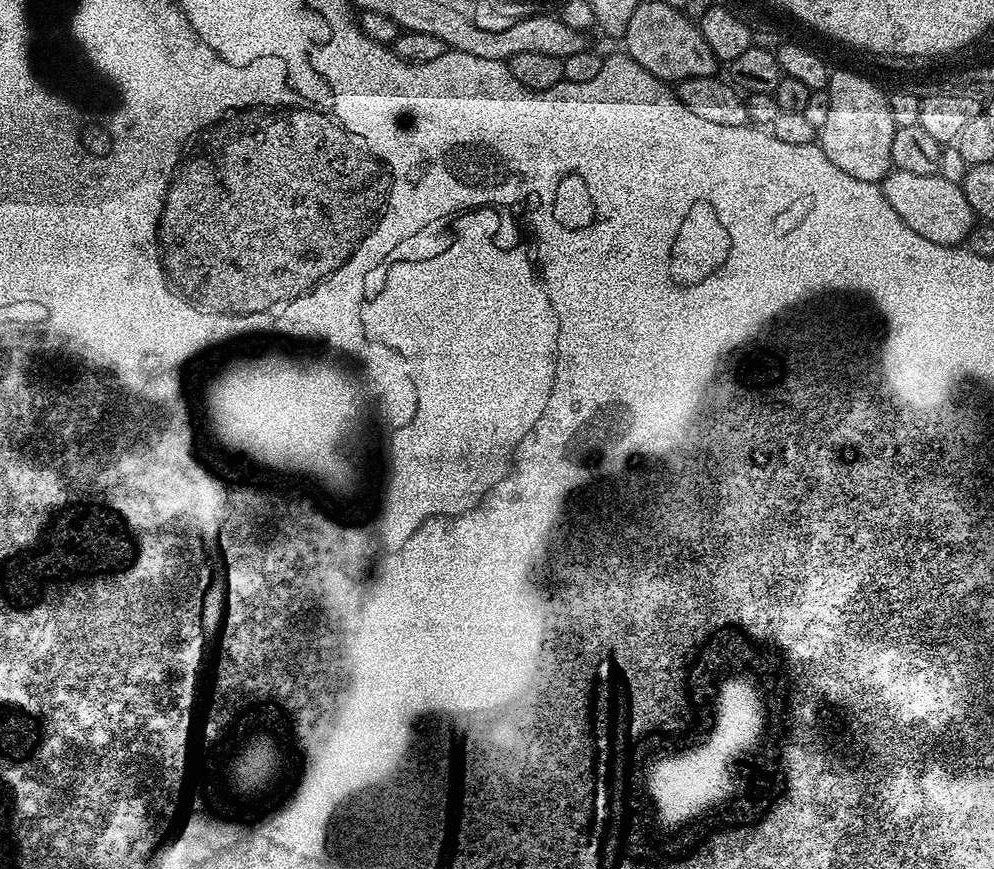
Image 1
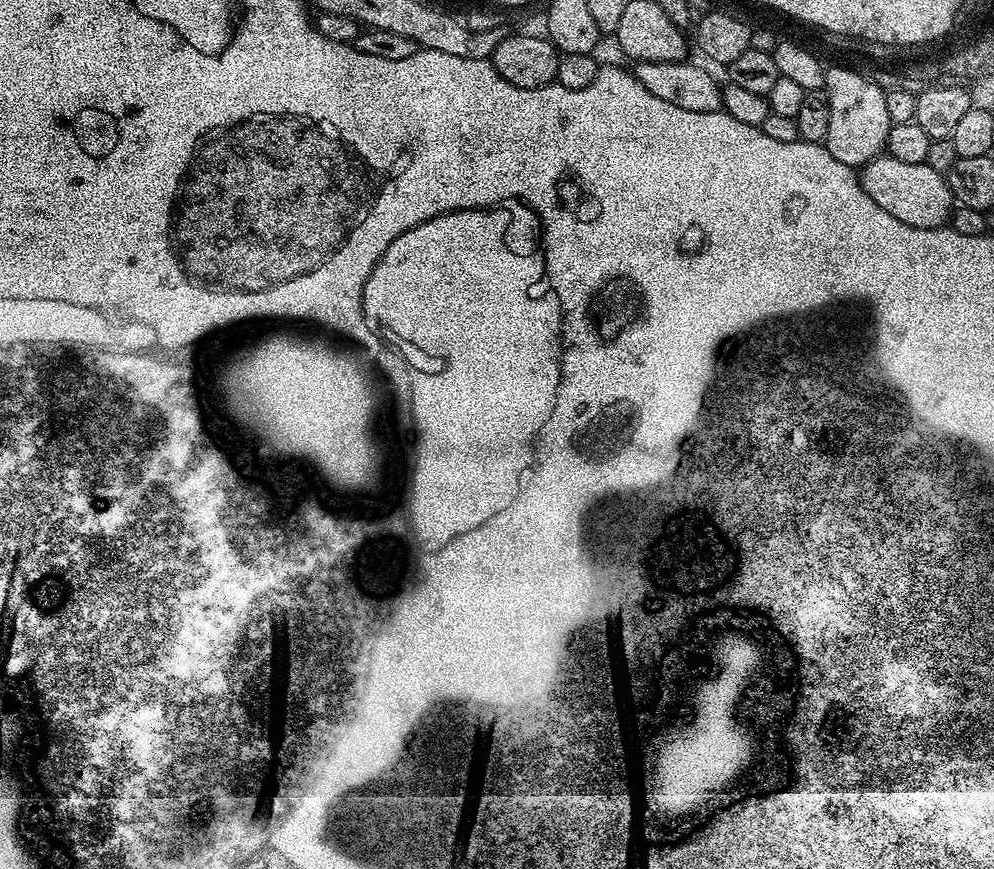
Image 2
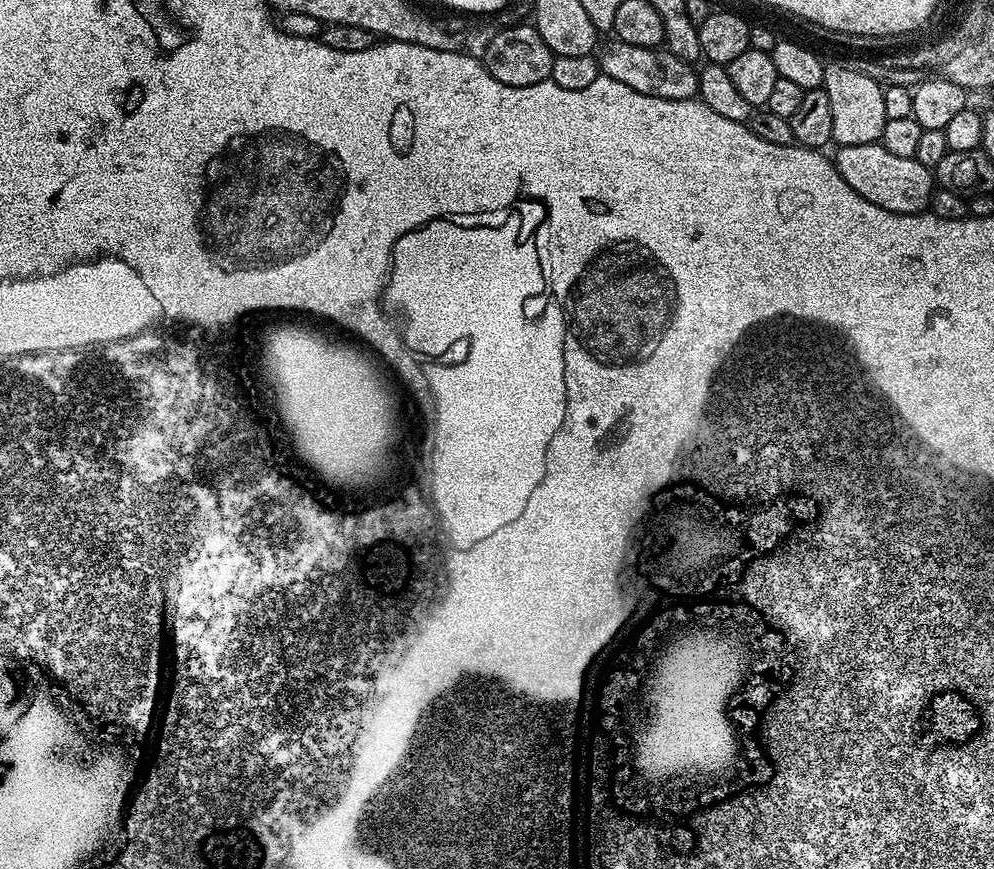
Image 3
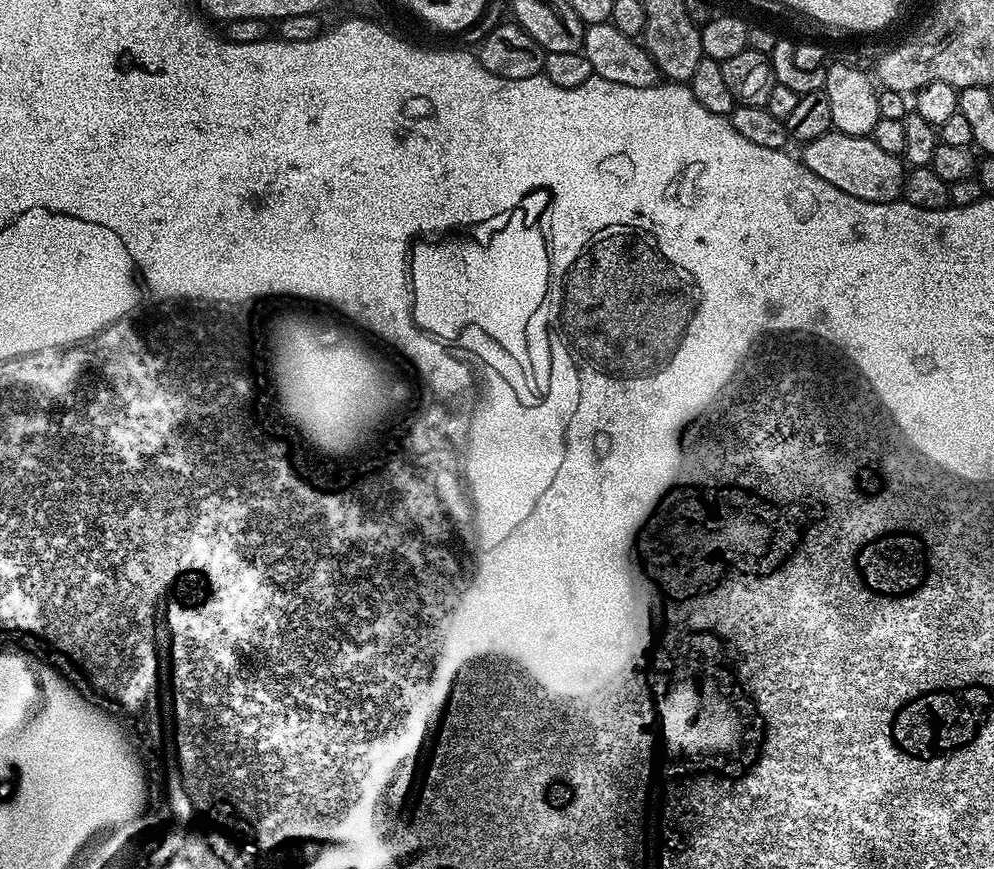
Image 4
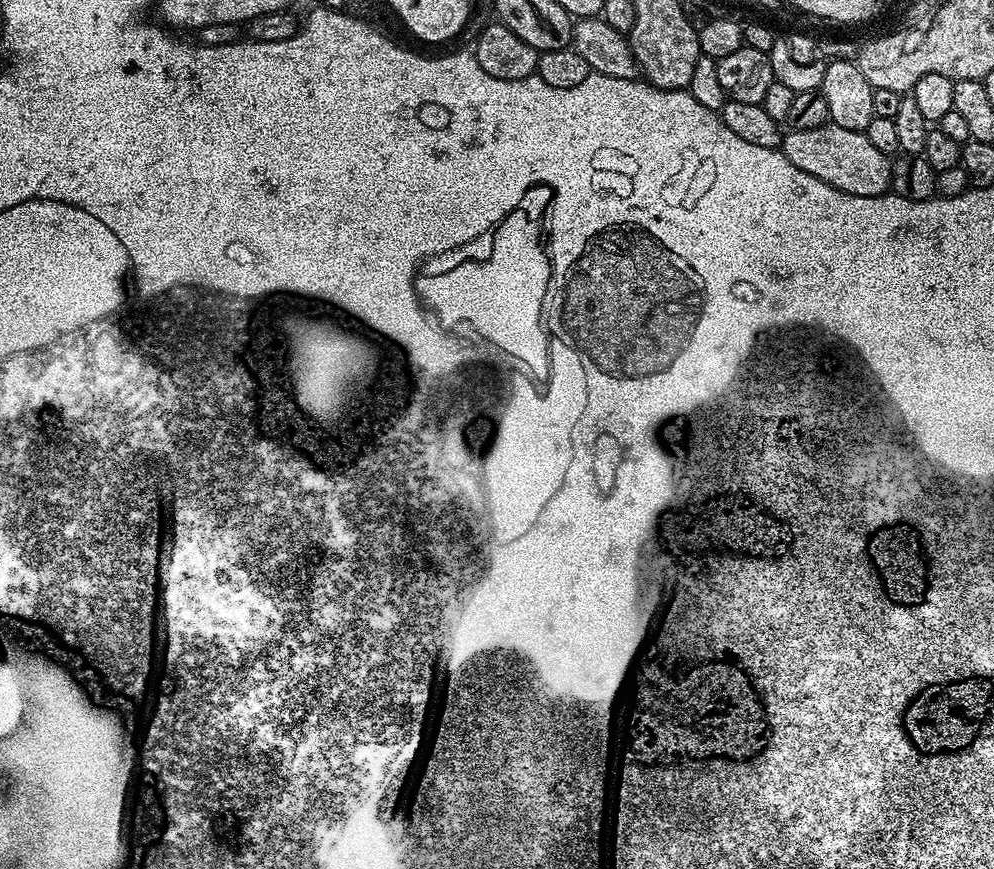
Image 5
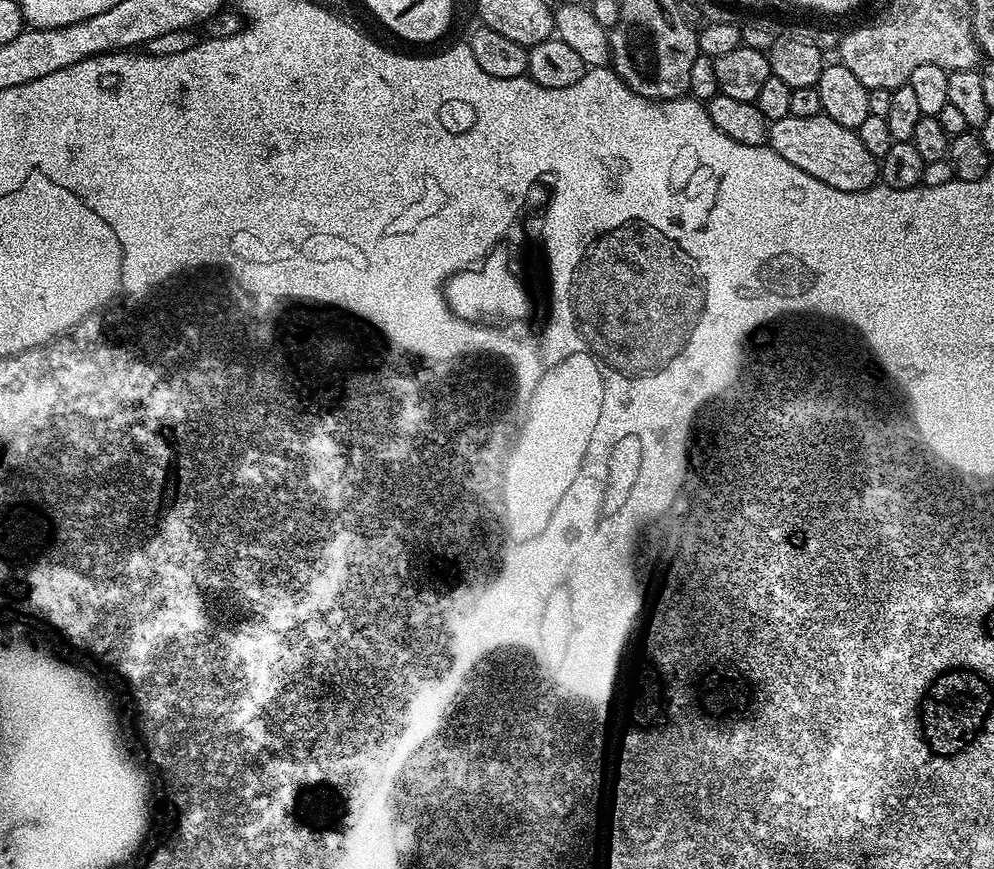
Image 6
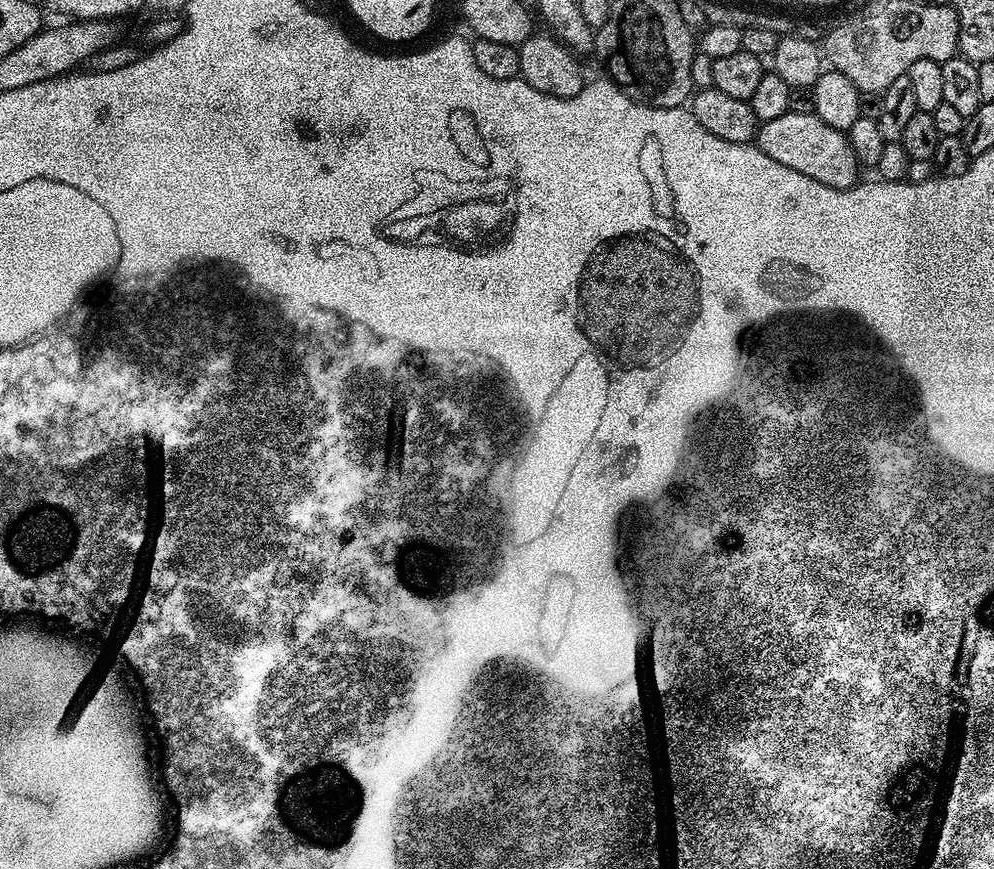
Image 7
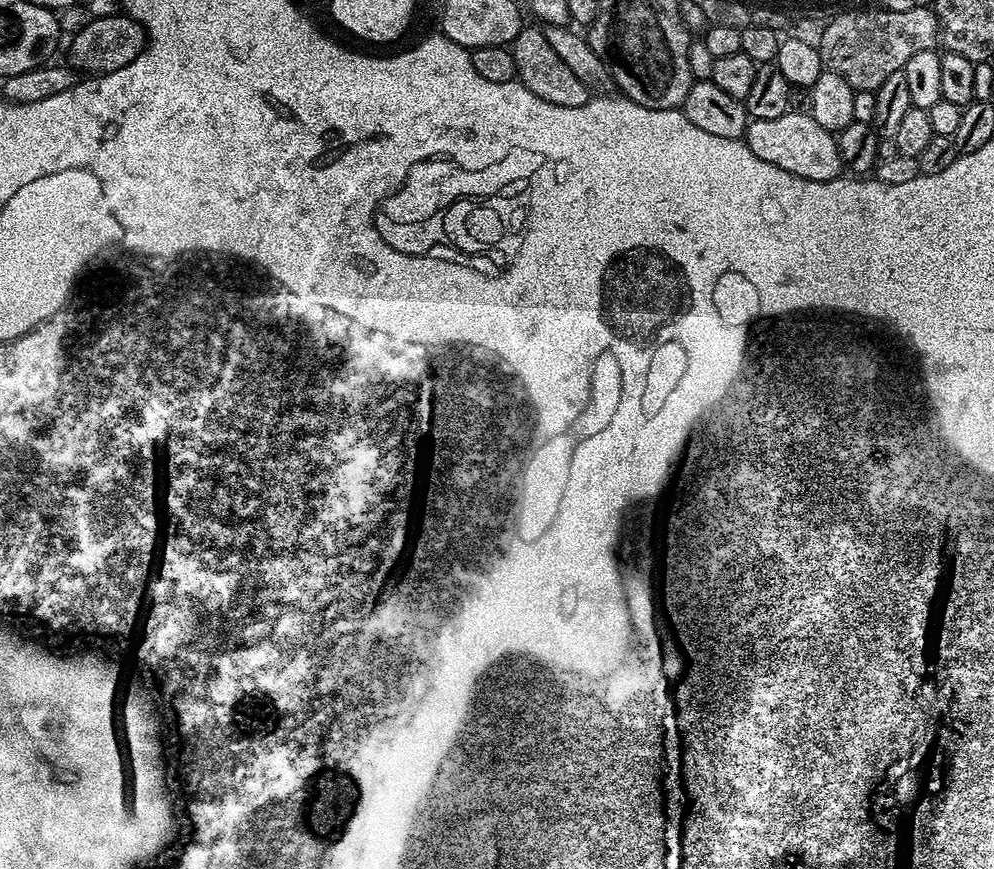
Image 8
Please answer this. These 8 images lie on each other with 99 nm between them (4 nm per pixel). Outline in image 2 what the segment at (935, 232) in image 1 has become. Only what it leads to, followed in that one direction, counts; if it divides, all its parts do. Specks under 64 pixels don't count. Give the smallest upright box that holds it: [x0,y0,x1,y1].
[858,154,954,228]

